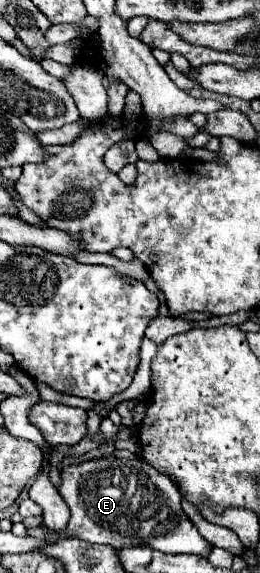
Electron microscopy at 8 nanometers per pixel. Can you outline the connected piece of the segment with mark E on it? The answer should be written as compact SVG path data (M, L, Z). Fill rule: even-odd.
M100 457L100 459L90 459L90 461L68 465L60 471L58 493L70 507L70 521L64 529L70 537L80 537L82 541L110 545L114 549L148 545L162 553L194 553L194 555L204 555L204 557L208 557L210 553L208 541L198 533L198 529L190 523L190 519L186 517L182 509L178 487L166 475L158 473L148 463L142 463L142 459L138 457L136 459Z

